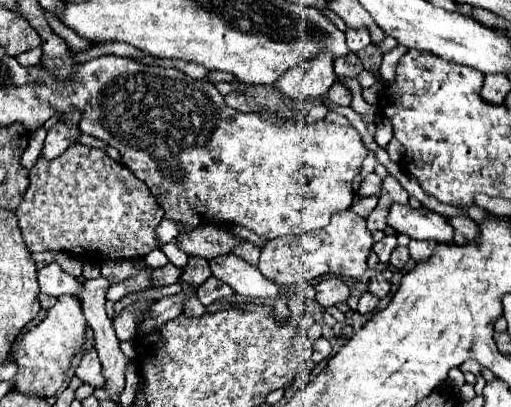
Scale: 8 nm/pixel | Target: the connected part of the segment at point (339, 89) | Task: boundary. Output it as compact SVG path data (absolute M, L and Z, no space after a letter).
M339 82L327 92L327 96L329 96L329 100L333 100L339 106L349 106L351 104L351 92L345 86L341 86Z

